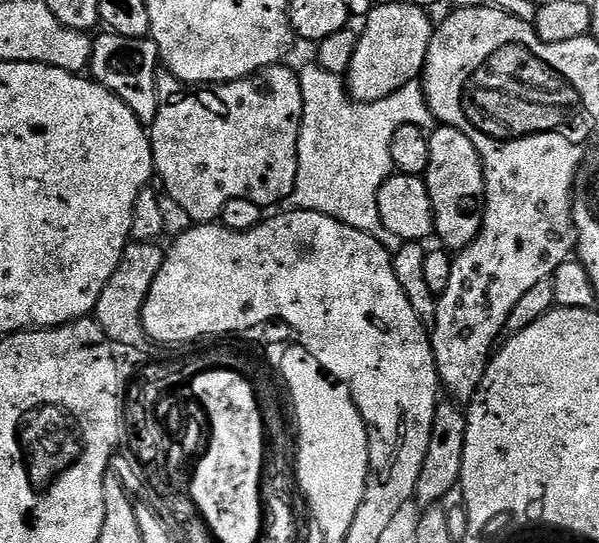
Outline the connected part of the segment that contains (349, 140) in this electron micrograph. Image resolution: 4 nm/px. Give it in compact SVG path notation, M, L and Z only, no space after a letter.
M309 63L304 70L302 68L299 70L298 76L302 87L304 114L298 135L298 175L290 198L291 204L297 209L318 211L358 231L369 233L374 239L382 242L389 251L399 249L402 243L398 235L390 235L390 231L386 231L378 215L378 191L384 180L391 177L394 172L390 159L390 139L394 131L398 131L398 127L403 125L428 127L433 124L434 118L428 109L428 100L424 98L423 84L413 83L402 87L386 99L354 101L345 78L341 74L326 71L321 65Z

